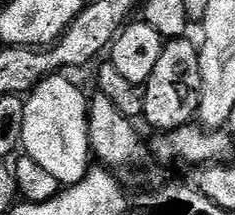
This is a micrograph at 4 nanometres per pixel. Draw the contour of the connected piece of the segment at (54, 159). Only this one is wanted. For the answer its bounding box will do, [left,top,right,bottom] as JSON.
[21,74,92,187]

